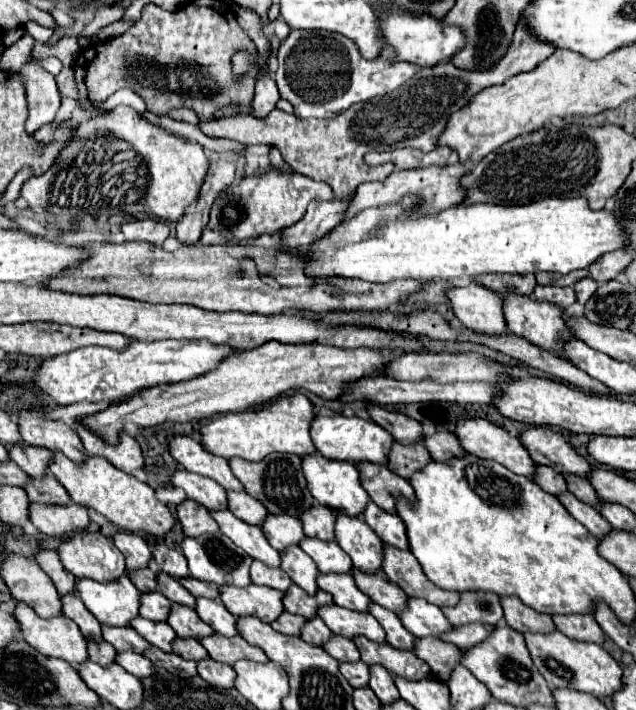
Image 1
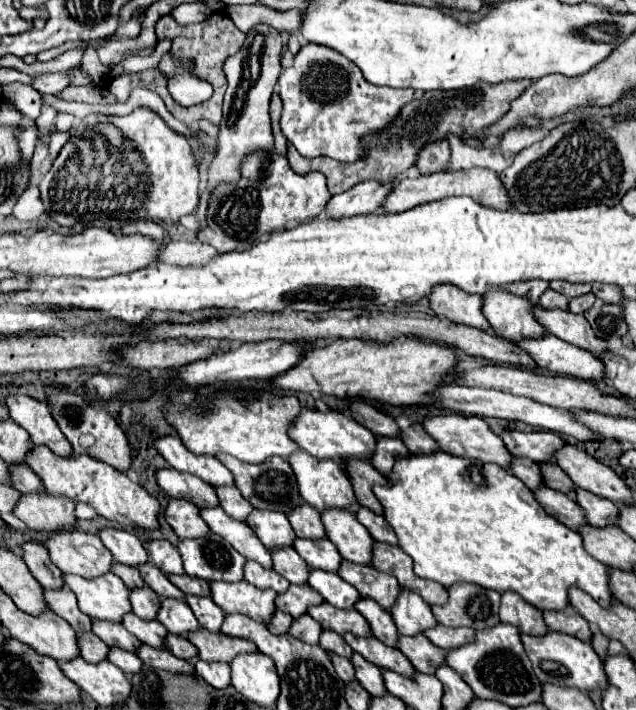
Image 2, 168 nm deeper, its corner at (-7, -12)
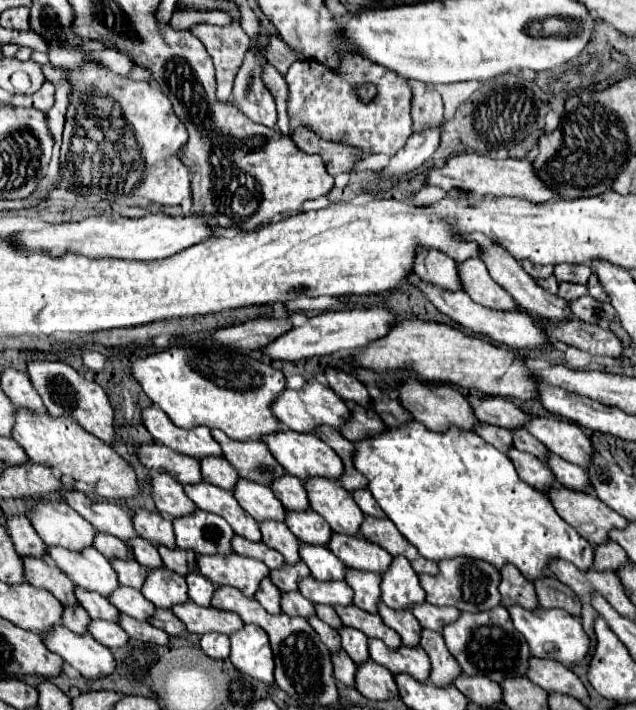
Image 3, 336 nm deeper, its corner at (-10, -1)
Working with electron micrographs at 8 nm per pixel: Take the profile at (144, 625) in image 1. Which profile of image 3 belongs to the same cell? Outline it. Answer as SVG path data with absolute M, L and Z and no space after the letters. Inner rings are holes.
M118 587L110 597L108 597L110 603L116 605L116 609L120 613L126 613L142 623L150 621L156 613L156 607L150 605L150 601L146 601L146 597L142 597L140 591L136 589L130 589L130 587Z

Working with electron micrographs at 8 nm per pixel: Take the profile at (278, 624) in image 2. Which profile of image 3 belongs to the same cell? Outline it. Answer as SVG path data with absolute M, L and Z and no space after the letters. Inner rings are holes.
M266 579L266 581L262 581L262 585L260 585L260 589L258 589L258 603L264 607L264 609L268 609L272 615L280 615L282 613L282 609L280 609L280 591L278 591L278 587L270 581L270 579Z

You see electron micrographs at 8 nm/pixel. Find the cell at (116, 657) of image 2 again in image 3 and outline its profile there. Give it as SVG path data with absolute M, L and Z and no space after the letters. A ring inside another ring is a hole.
M90 621L88 633L102 645L110 649L120 649L128 643L126 631L118 623L108 623L108 621Z

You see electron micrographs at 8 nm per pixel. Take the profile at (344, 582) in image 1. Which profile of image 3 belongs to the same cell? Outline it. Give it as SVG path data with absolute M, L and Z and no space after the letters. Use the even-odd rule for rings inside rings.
M300 545L300 557L312 571L312 577L318 581L344 581L346 579L346 565L330 553L328 547L322 545Z

